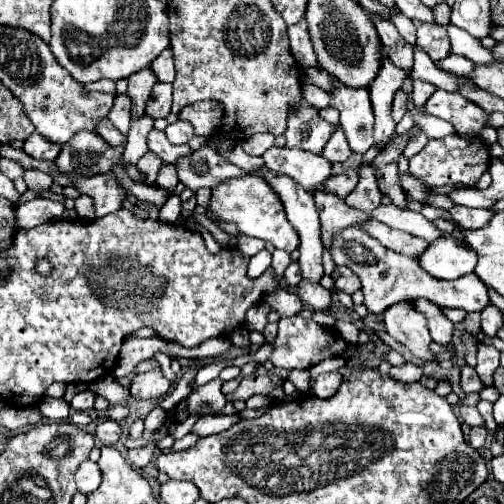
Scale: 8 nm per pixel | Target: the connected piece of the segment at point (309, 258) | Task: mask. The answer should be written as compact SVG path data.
M259 167L259 169L253 169L255 175L263 177L269 187L277 193L277 197L281 199L283 207L285 207L285 215L287 215L287 221L295 227L297 235L299 235L299 265L301 265L301 273L303 273L303 279L307 281L313 281L313 283L319 283L319 279L323 277L323 267L321 267L321 255L323 255L323 243L321 243L321 237L319 237L319 219L317 219L317 207L313 203L313 195L309 195L305 189L301 189L301 185L297 185L291 177L283 175L283 173L273 173L271 169L267 167Z

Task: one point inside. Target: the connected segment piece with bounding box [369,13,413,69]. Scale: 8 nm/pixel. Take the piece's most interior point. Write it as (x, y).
(396, 48)

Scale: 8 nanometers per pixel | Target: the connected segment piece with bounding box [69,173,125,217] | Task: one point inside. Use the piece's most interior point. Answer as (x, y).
(108, 195)

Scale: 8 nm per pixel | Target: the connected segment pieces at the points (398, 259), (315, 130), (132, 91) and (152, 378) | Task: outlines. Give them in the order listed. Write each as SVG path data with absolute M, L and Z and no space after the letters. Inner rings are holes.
M349 227L341 231L341 237L333 241L331 255L337 265L347 265L359 277L361 291L365 295L365 307L369 313L383 313L389 305L395 305L405 299L419 299L419 297L429 299L431 303L441 307L455 307L463 311L481 311L485 305L489 305L487 289L475 273L469 273L453 281L441 281L429 277L429 273L419 269L415 259L385 249L377 239L369 237L365 231L357 227ZM335 245L343 245L343 247L335 249Z
M301 99L301 111L297 111L293 117L289 117L287 123L287 147L297 147L309 153L321 153L325 147L329 133L333 133L337 125L329 125L319 117L319 113Z
M145 67L145 69L141 69L141 73L133 73L133 77L129 77L127 95L133 101L131 123L135 123L139 117L143 117L145 103L149 101L149 93L151 93L155 83L157 83L157 79L155 79L155 75L153 75L153 71L149 67Z
M161 371L139 373L131 383L131 397L135 399L161 399L169 393L171 383L163 377Z

